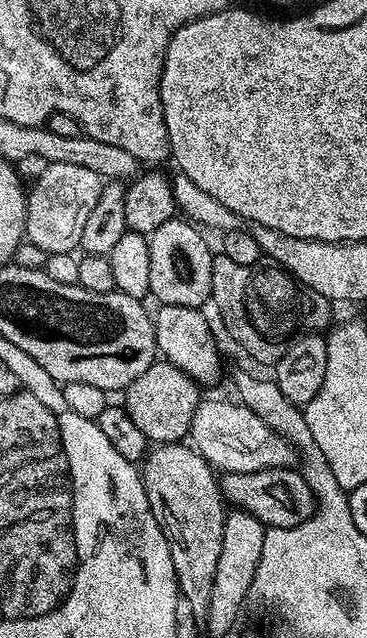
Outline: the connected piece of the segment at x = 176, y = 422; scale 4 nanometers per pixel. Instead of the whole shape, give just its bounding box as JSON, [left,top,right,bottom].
[124,358,200,445]

